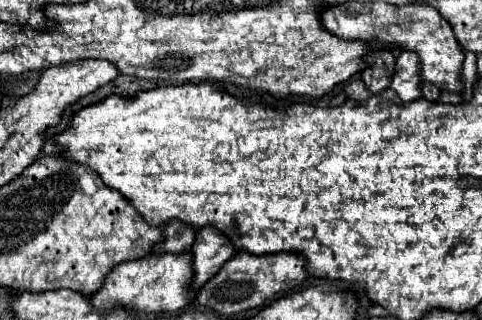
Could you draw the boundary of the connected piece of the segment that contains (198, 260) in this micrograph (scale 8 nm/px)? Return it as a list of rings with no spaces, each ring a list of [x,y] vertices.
[[[213,228],[197,230],[197,238],[191,246],[193,254],[193,280],[189,284],[191,292],[199,292],[199,288],[211,280],[221,264],[229,260],[235,252],[229,248],[229,240],[221,236],[221,232],[213,232]]]

